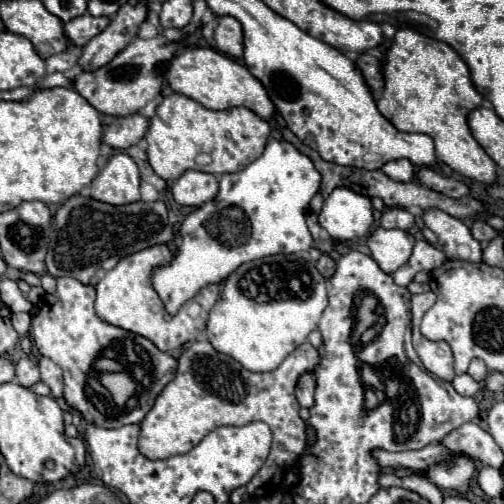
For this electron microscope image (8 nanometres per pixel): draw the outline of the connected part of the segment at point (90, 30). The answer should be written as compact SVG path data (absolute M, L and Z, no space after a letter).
M83 14L83 16L77 16L69 22L63 24L63 32L65 36L75 44L75 46L85 46L91 38L95 38L105 26L109 24L109 18L95 18L91 14Z

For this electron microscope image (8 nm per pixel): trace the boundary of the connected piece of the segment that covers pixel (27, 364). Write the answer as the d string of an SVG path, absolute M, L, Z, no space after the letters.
M21 358L21 360L15 364L15 368L17 368L15 376L17 376L17 382L19 382L21 386L31 388L33 384L41 382L39 368L37 368L37 364L35 364L31 358Z

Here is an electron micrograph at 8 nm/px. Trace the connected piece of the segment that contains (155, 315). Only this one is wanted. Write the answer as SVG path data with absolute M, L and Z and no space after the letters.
M165 244L149 246L145 250L139 250L131 256L121 258L119 264L113 270L109 270L105 274L105 278L95 286L95 290L97 290L95 312L103 322L117 326L117 328L123 328L123 330L129 330L129 332L135 332L139 336L145 336L163 352L179 350L187 342L195 340L197 332L205 330L207 314L219 298L219 286L217 284L205 286L193 300L183 304L179 314L167 316L157 292L151 286L151 270L153 270L153 266L167 264L169 260L171 260L171 250Z

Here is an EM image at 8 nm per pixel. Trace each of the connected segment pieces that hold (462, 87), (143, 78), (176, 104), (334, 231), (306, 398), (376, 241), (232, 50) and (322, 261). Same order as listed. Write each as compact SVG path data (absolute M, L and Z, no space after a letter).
M399 28L383 60L383 94L377 98L379 112L401 132L421 132L435 140L435 154L455 172L479 180L495 180L495 162L471 136L467 114L481 104L481 94L473 88L469 68L455 50L415 32L413 28Z
M155 36L151 40L135 38L125 50L121 50L109 64L97 70L83 70L73 78L73 90L79 92L95 110L105 116L129 116L141 110L149 100L159 96L163 86L161 70L155 68L157 62L167 62L179 50L177 42L169 42L165 36Z
M171 94L163 98L157 114L149 122L145 134L145 140L149 142L147 158L153 172L169 182L177 180L187 170L203 170L211 174L239 172L261 156L269 130L269 124L245 106L209 110L183 94Z
M335 188L319 212L319 224L333 240L361 238L373 224L371 200L367 196L349 192L349 188Z
M305 372L297 382L297 400L303 408L313 406L313 392L315 392L315 374Z
M377 228L367 240L371 258L379 264L379 268L385 274L393 274L401 264L409 260L413 244L415 238L405 230L385 230L385 228Z
M215 14L213 20L203 26L203 38L219 52L243 58L243 26L237 18Z
M321 256L317 260L317 270L325 276L325 278L331 278L333 272L335 272L335 262L329 258L329 256Z

